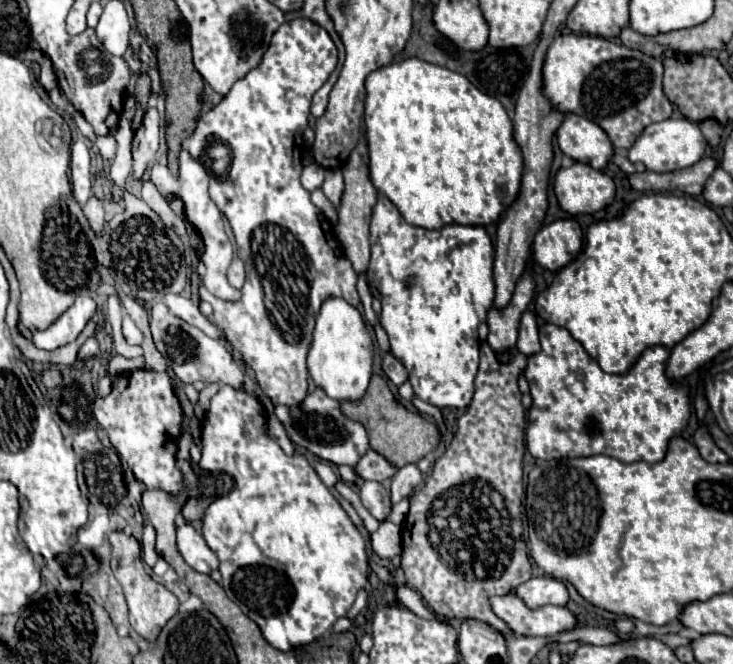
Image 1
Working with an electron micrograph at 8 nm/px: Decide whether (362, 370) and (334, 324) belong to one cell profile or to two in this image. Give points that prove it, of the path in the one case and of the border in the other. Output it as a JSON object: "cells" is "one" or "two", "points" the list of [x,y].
{"cells":"one","points":[[361,370]]}

